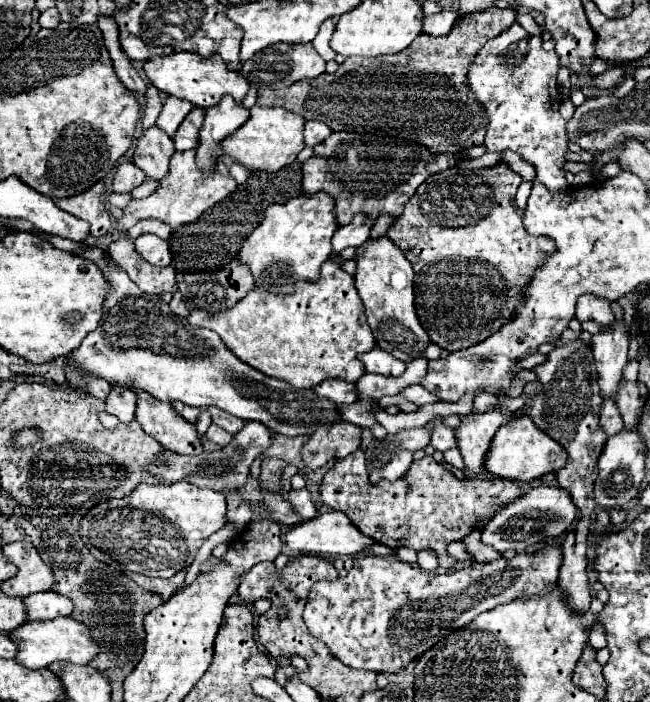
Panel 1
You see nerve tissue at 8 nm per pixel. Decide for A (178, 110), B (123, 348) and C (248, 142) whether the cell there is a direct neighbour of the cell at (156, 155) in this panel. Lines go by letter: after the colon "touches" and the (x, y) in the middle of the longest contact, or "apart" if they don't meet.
A: touches (163, 131)
B: apart
C: apart

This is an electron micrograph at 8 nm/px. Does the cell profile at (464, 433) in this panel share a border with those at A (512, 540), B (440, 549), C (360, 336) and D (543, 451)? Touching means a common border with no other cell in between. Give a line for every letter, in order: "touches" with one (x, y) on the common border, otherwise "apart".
A: apart
B: touches (475, 474)
C: apart
D: touches (490, 444)

